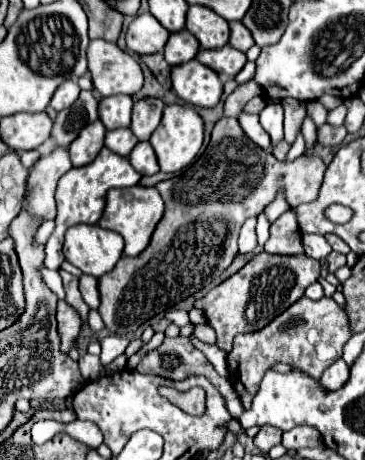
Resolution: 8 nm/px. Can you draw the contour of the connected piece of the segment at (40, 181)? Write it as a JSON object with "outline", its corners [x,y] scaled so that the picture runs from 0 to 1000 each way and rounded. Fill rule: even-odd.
{"outline":[[[153,320],[137,337],[110,341],[82,372],[66,441],[88,467],[104,467],[115,476],[148,476],[153,472],[153,398],[159,389],[197,367],[186,328],[170,320]]]}

